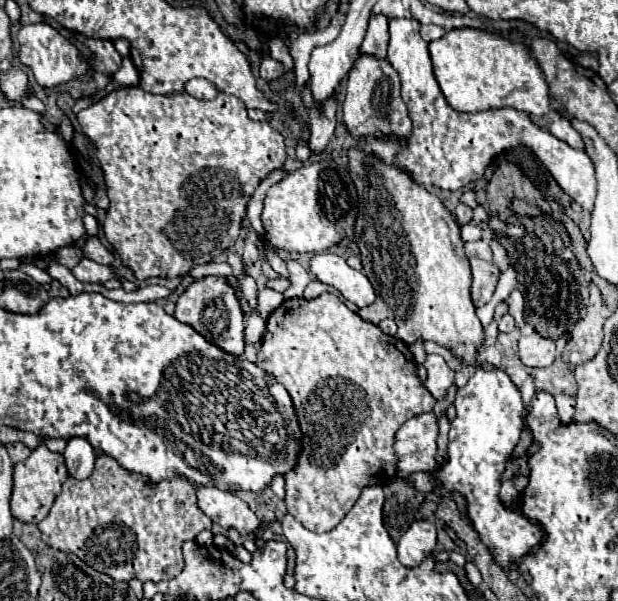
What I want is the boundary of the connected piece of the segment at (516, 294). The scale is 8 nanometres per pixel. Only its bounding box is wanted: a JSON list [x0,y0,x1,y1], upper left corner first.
[508,291,524,327]

